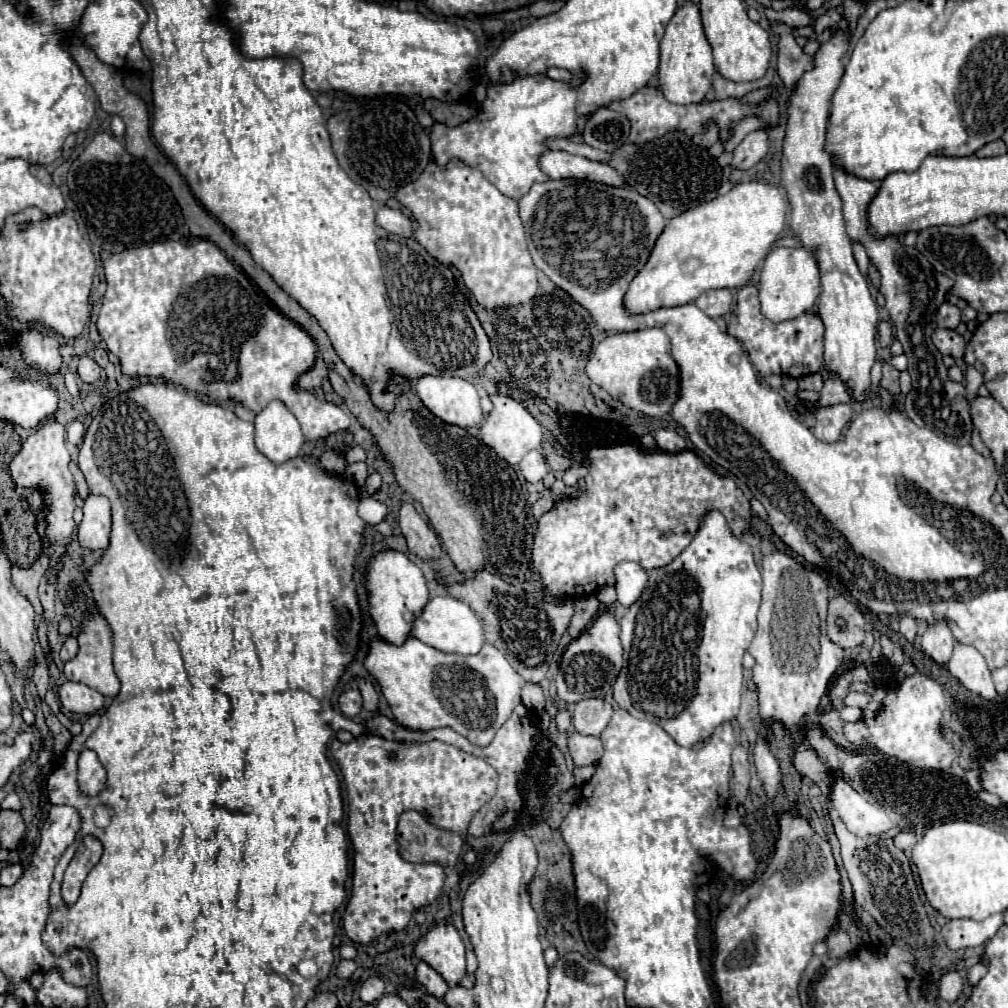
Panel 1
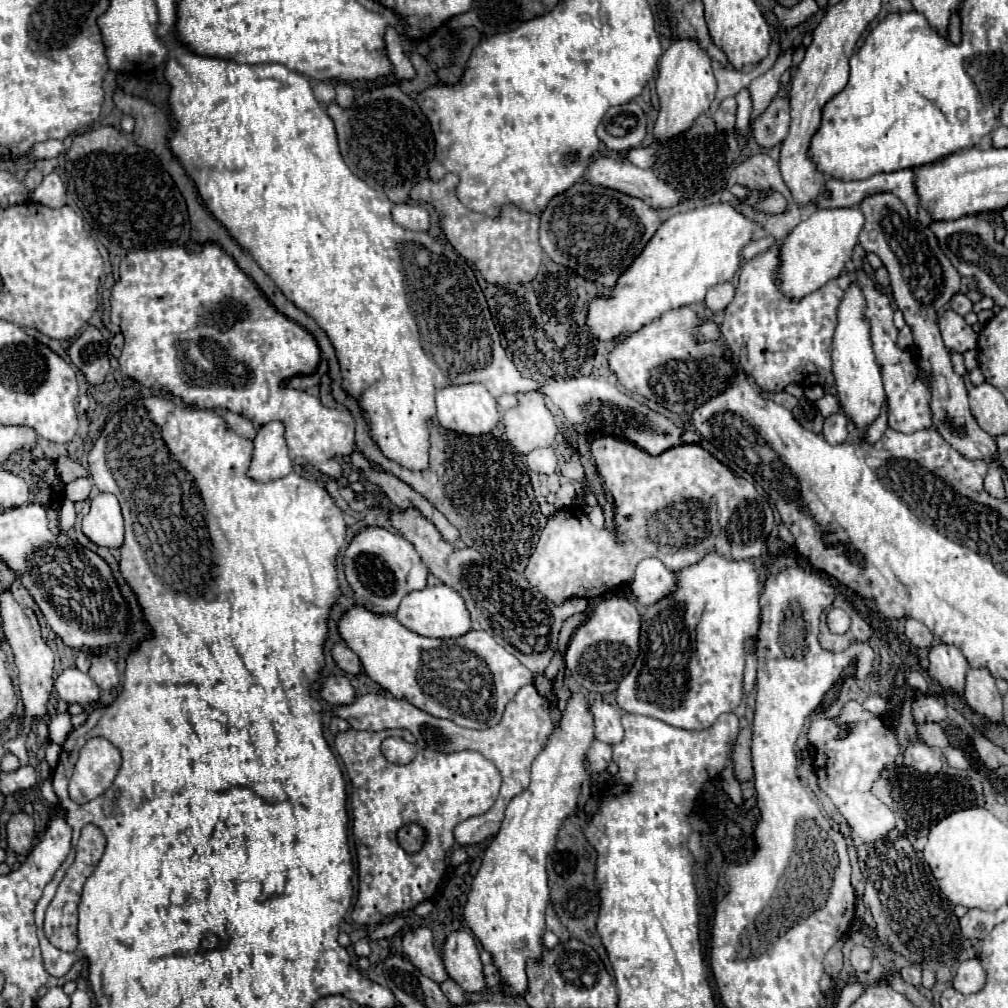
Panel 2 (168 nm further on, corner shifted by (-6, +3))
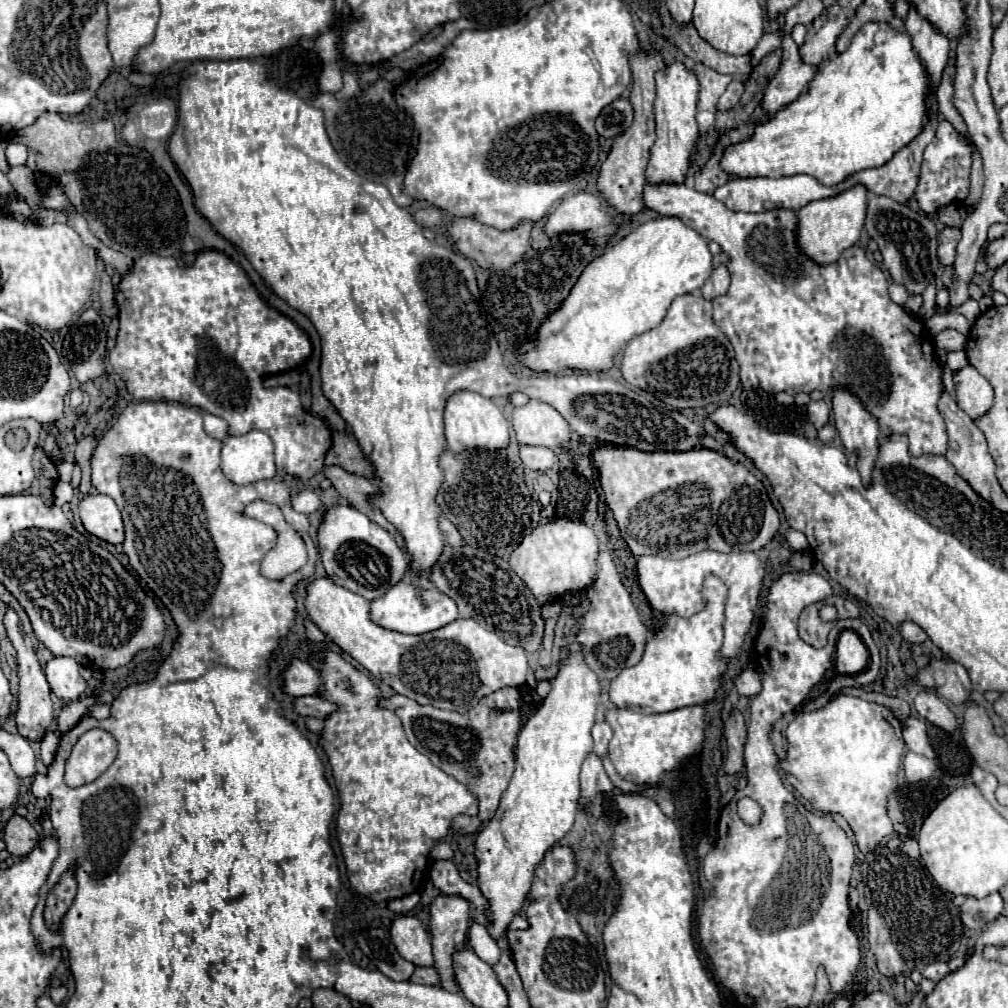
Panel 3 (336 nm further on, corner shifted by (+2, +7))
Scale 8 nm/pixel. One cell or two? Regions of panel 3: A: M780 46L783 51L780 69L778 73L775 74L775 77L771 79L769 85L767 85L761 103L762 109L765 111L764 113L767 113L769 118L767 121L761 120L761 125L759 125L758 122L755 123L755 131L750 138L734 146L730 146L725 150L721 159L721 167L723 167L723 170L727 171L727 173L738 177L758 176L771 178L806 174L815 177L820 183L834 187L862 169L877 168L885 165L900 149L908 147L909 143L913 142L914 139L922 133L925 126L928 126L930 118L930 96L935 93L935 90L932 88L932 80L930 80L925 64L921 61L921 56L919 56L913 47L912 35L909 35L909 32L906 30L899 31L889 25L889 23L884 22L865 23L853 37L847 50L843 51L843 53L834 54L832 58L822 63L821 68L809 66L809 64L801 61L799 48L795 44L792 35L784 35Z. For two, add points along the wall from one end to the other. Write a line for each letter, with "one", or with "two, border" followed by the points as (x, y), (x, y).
A: two, border (819, 68), (808, 82), (807, 88), (801, 94), (769, 117)

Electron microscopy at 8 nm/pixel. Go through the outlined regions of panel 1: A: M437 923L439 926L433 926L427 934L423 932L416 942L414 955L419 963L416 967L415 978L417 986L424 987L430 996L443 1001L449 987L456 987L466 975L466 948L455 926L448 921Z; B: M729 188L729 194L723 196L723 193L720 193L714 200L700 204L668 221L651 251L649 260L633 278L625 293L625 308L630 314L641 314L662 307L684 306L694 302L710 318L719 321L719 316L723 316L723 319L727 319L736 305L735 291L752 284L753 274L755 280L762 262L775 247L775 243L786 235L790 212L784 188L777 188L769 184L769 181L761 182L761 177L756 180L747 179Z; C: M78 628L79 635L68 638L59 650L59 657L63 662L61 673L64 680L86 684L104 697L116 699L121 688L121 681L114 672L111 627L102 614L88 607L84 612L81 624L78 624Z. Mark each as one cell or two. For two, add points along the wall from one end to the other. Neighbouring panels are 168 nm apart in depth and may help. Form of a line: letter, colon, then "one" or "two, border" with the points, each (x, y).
A: two, border (419, 961), (428, 963), (450, 986)
B: two, border (735, 290), (731, 288), (708, 289), (703, 291), (694, 301)
C: two, border (76, 637), (77, 651), (73, 657), (63, 664)

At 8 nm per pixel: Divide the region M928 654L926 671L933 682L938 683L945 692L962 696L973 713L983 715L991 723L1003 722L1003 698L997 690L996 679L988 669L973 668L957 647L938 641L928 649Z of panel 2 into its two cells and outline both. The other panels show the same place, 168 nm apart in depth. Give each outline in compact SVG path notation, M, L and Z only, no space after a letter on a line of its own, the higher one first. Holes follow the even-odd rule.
M936 641L928 649L928 654L926 671L931 680L938 683L945 692L953 692L963 697L970 666L963 653L953 645Z
M969 666L963 698L973 713L983 715L991 723L1003 722L1003 698L997 690L996 679L992 677L991 672L985 667L973 668Z

